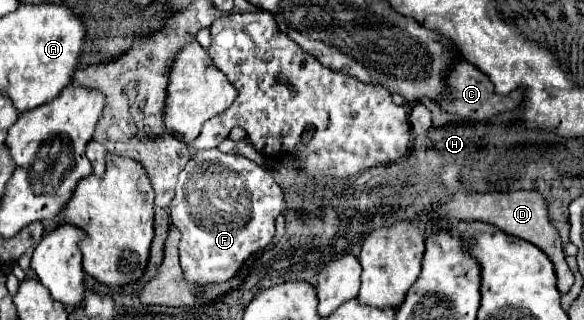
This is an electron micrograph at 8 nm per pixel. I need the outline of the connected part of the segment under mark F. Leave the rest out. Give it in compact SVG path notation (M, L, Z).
M218 149L196 153L178 177L170 221L180 229L180 265L192 285L230 281L246 259L262 253L274 239L276 217L284 209L282 189L260 165Z

